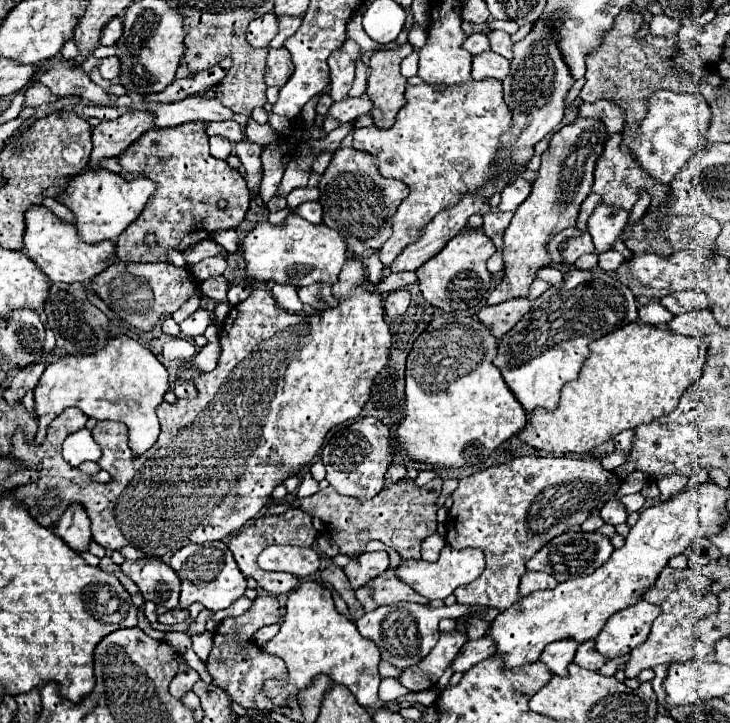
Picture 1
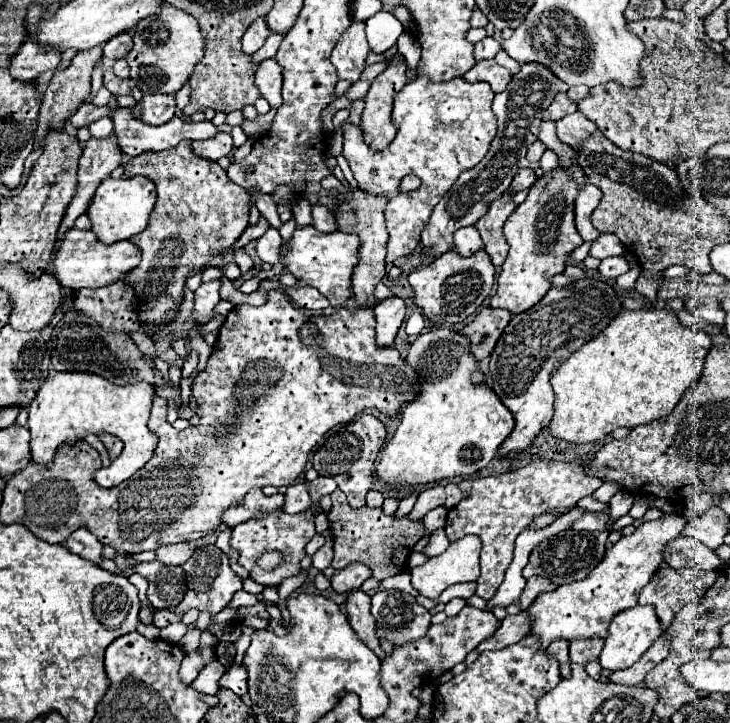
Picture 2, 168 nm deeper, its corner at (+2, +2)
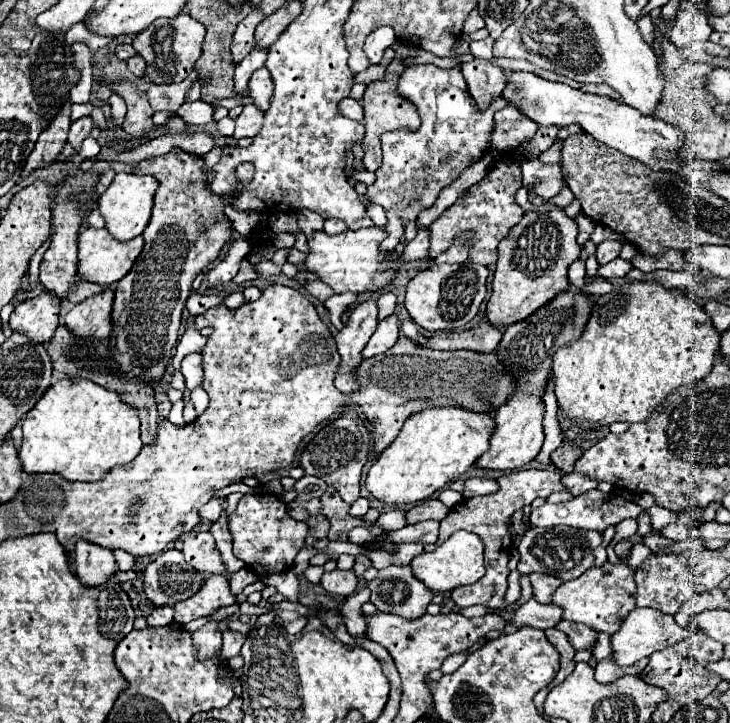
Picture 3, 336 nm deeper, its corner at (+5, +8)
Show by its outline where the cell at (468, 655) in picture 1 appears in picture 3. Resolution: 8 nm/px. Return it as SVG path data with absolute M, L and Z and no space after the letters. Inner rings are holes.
M535 598L527 600L525 604L521 604L511 620L511 624L517 626L533 626L533 628L553 628L559 620L563 618L563 608L555 606L555 604L537 604Z

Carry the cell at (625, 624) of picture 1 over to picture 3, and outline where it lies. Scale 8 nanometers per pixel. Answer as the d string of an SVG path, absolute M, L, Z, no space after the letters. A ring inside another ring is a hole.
M635 608L623 622L621 630L615 632L611 636L611 648L613 648L613 656L617 658L617 664L621 666L631 666L635 662L639 662L641 658L647 658L651 656L653 652L657 650L663 650L663 648L669 648L685 638L689 638L693 634L691 628L683 628L679 626L673 616L669 614L661 614L659 610L653 610L653 608Z

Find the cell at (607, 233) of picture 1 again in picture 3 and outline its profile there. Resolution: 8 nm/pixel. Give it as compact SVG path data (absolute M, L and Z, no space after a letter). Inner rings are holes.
M601 242L597 246L597 262L599 262L599 266L605 266L611 260L615 260L619 256L619 252L621 252L619 242Z

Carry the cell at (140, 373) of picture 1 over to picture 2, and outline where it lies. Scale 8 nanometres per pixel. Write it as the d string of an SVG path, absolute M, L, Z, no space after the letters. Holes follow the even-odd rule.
M50 370L42 382L36 398L28 408L28 428L30 428L30 450L32 460L38 464L50 464L56 448L64 442L72 444L76 438L84 438L86 432L110 432L124 442L122 454L110 462L108 468L100 468L94 480L100 486L118 486L140 470L154 454L158 438L148 428L148 418L154 400L154 386L140 380L128 382L126 386L116 386L108 378L92 372L56 372Z

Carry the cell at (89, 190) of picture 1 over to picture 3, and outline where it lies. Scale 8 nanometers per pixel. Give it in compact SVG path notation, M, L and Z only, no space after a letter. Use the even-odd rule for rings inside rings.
M121 172L115 176L107 192L99 200L99 212L103 214L107 222L107 230L121 242L133 240L135 236L143 234L143 230L149 224L151 208L153 208L153 196L159 182L153 176L137 176L131 172Z

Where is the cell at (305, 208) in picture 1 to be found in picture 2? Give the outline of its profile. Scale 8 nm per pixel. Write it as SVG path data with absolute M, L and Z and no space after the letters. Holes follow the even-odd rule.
M312 204L312 226L320 232L334 232L336 230L334 216L330 214L330 210L326 206Z

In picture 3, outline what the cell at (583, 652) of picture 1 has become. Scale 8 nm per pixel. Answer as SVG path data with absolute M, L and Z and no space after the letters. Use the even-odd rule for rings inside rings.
M561 620L555 628L567 634L567 638L573 642L575 650L589 650L593 646L593 642L597 640L597 632L595 630L591 630L589 626L581 626L577 622Z

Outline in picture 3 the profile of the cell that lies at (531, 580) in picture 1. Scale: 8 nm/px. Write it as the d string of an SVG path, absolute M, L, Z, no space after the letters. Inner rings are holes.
M531 574L531 586L535 600L541 604L549 604L553 592L561 586L561 580L547 574Z

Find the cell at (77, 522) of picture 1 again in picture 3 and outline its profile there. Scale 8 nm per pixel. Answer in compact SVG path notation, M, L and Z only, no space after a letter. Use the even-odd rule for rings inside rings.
M85 540L77 542L75 548L75 574L85 588L95 588L105 584L113 574L119 572L119 566L111 550L93 546Z

